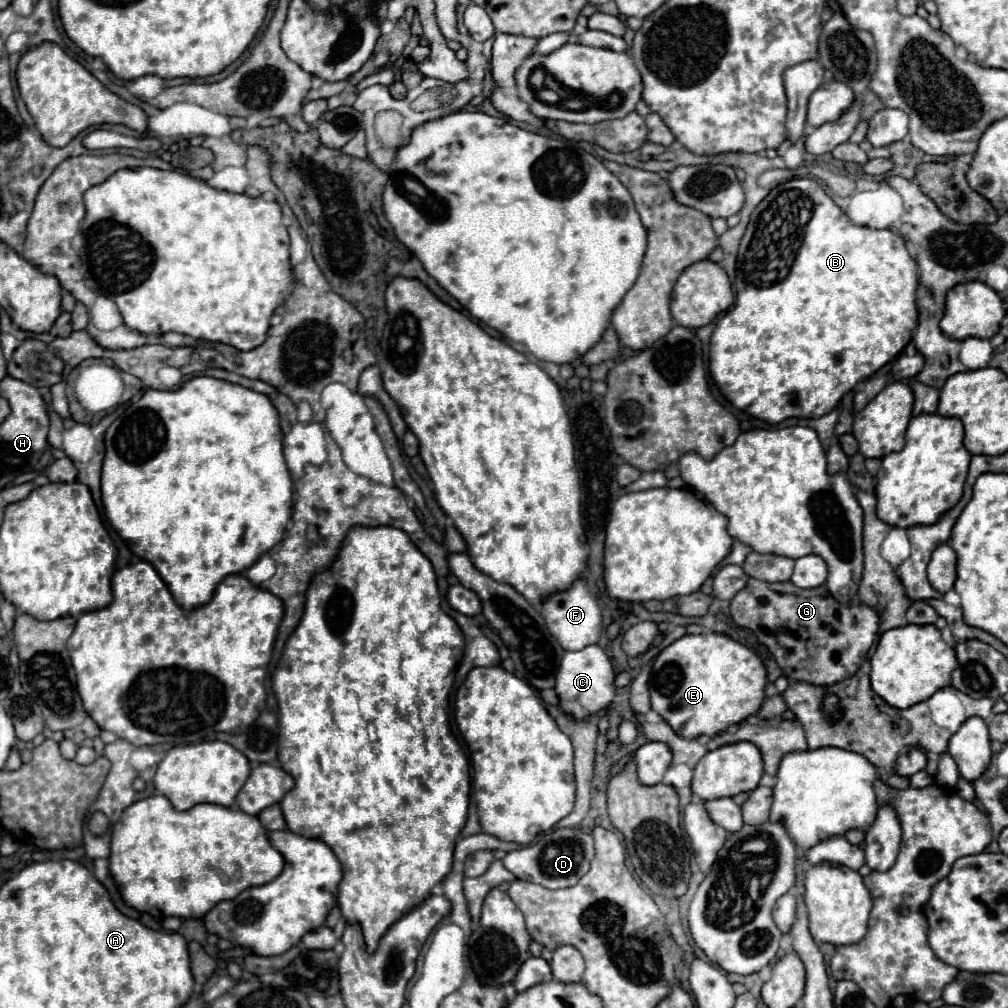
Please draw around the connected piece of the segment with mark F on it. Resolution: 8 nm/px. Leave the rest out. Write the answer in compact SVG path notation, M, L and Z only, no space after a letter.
M583 579L575 581L575 585L571 589L551 595L541 605L541 613L543 613L543 619L547 619L547 627L551 627L551 635L555 635L555 639L559 639L559 643L565 651L579 651L579 649L599 641L601 609L597 605L597 601L593 599L593 595L587 591Z

